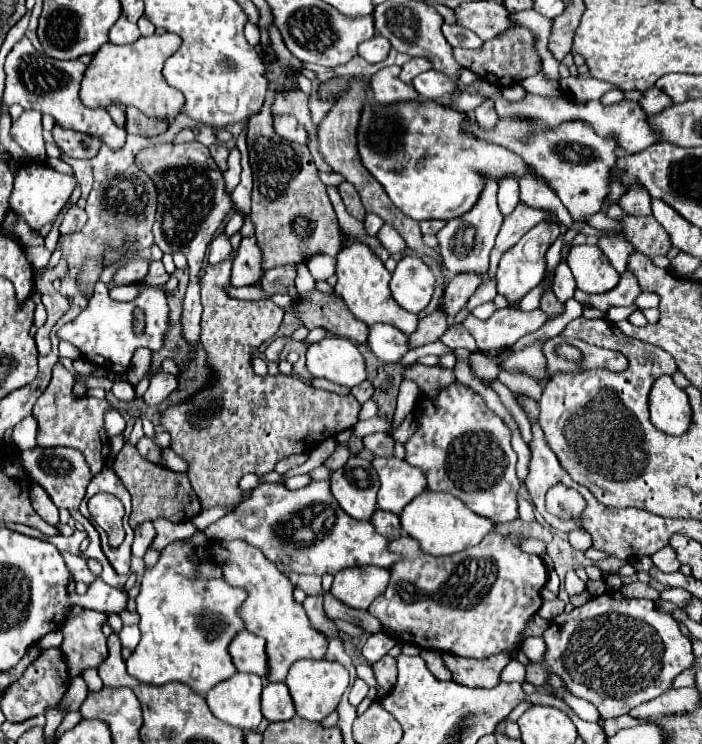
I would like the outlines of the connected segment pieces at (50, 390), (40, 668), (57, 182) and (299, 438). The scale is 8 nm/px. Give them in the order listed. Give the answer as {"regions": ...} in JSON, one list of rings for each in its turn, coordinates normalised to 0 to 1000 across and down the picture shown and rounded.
{"regions":[[[[78,489],[75,495],[75,508],[64,527],[53,535],[47,546],[47,559],[56,567],[56,583],[53,583],[53,597],[58,602],[81,602],[81,599],[95,599],[115,605],[121,613],[130,637],[141,637],[144,629],[150,626],[155,616],[155,589],[150,583],[150,567],[147,567],[147,554],[155,546],[152,538],[138,538],[135,534],[120,532],[118,535],[104,535],[101,530],[104,522],[104,505],[90,489]]],[[[70,871],[70,874],[61,874],[44,890],[44,895],[33,903],[33,909],[10,925],[4,938],[10,938],[10,949],[16,949],[16,957],[27,957],[27,962],[16,962],[16,965],[30,970],[44,962],[61,960],[64,952],[78,952],[87,944],[95,922],[98,922],[98,906],[95,906],[95,895],[90,890],[90,879],[84,871]]],[[[61,218],[30,220],[27,228],[24,228],[24,234],[21,234],[21,250],[19,250],[19,258],[16,258],[16,266],[13,266],[13,280],[21,288],[36,290],[36,298],[47,309],[56,309],[67,298],[73,298],[73,296],[81,293],[81,288],[87,285],[87,280],[98,269],[104,253],[107,253],[107,239],[104,237],[87,234],[87,231],[75,228],[73,223],[67,223]]],[[[329,349],[315,352],[315,358],[295,358],[283,379],[289,406],[286,460],[295,476],[295,489],[303,497],[303,513],[298,513],[264,540],[238,546],[229,554],[229,573],[244,583],[244,605],[266,621],[266,640],[278,664],[283,667],[286,680],[318,680],[332,688],[346,669],[346,659],[340,656],[340,645],[346,637],[383,637],[397,618],[417,610],[440,608],[460,591],[494,575],[503,575],[511,567],[514,543],[500,530],[483,532],[452,524],[423,505],[366,505],[358,491],[359,476],[372,462],[392,452],[403,430],[403,414],[397,414],[386,403],[355,406],[329,401],[323,395],[323,387],[329,384]]]]}

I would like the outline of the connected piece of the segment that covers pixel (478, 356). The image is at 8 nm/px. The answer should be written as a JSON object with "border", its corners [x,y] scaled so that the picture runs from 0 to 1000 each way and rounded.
{"border":[[[685,473],[671,476],[671,492],[674,492],[674,497],[679,500],[679,505],[682,505],[691,516],[694,516],[699,508],[705,508],[708,500],[711,500],[711,492],[708,492],[702,484],[691,481]]]}

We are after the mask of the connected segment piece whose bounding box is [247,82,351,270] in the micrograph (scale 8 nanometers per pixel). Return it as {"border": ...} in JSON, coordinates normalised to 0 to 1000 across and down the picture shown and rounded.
{"border":[[[383,110],[380,118],[380,129],[375,137],[375,145],[355,161],[352,167],[352,196],[355,196],[355,215],[358,215],[358,226],[360,226],[360,261],[358,261],[358,296],[363,301],[363,317],[366,325],[377,341],[377,363],[400,358],[400,355],[420,355],[420,352],[437,352],[446,341],[469,341],[469,344],[480,344],[480,339],[500,328],[491,325],[489,317],[483,315],[483,304],[480,304],[480,290],[474,285],[474,277],[469,272],[463,247],[452,239],[452,223],[443,212],[443,204],[437,196],[432,194],[420,194],[420,191],[409,191],[403,185],[397,185],[389,177],[386,161],[386,142],[392,137],[392,129],[400,126],[403,118],[395,110]]]}

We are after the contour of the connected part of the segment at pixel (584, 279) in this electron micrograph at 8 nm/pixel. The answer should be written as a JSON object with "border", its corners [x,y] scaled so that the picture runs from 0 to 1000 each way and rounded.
{"border":[[[842,328],[813,331],[808,355],[819,371],[822,387],[839,395],[856,395],[868,392],[879,384],[882,368],[870,358],[868,347]]]}

